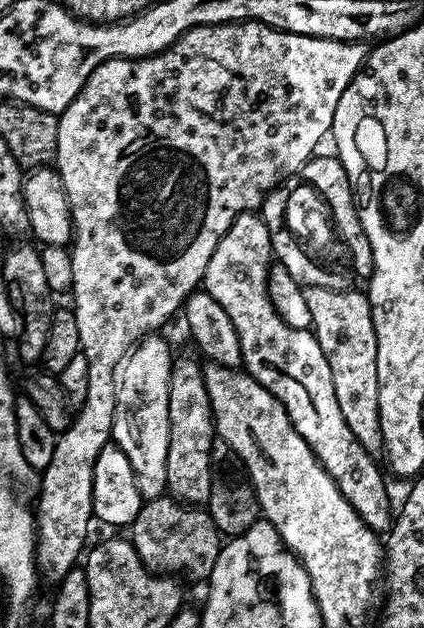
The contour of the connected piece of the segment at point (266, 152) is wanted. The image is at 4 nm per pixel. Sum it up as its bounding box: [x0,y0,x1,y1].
[36,21,367,583]

